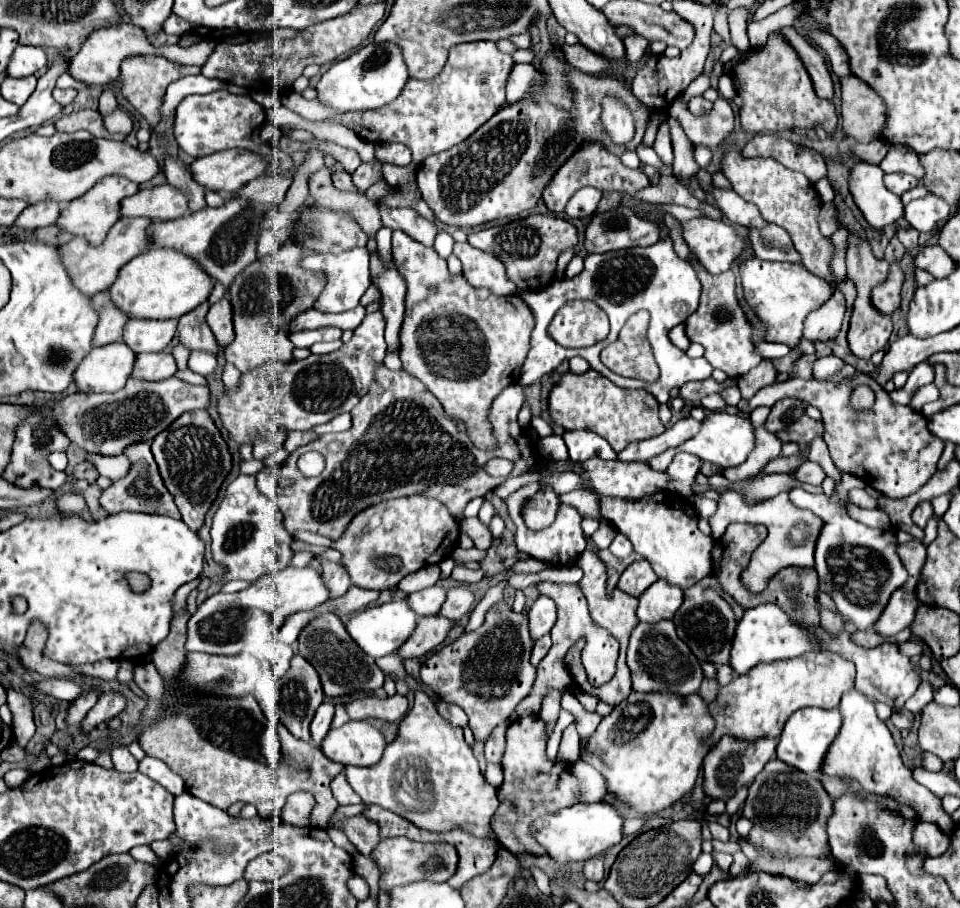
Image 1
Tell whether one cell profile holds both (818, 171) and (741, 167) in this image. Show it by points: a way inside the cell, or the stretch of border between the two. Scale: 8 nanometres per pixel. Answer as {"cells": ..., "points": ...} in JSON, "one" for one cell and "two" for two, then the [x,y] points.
{"cells":"two","points":[[742,152],[742,155],[745,158],[761,157],[778,160],[781,164],[783,164],[783,166],[789,168],[789,170],[802,172],[815,185]]}

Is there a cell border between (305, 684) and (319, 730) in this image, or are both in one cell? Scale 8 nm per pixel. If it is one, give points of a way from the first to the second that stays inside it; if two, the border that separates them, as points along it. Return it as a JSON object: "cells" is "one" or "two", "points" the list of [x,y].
{"cells":"two","points":[[312,741],[310,735],[311,722],[315,717],[317,708],[319,708],[319,706],[327,698]]}

